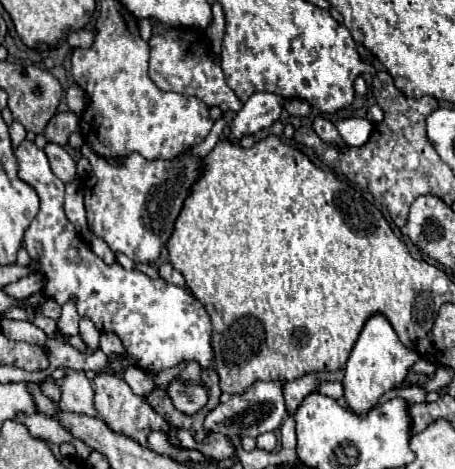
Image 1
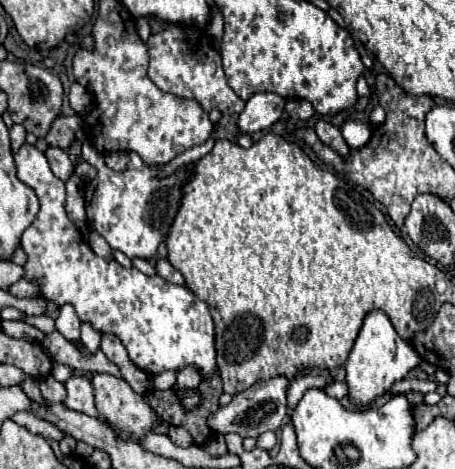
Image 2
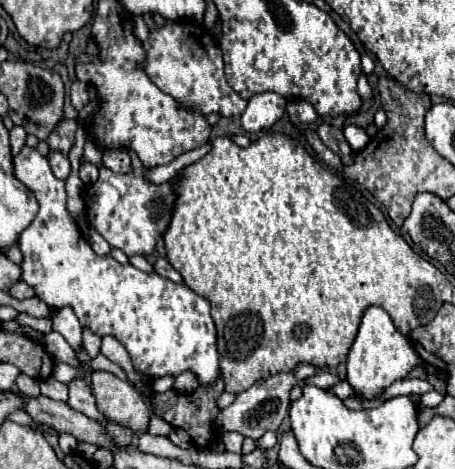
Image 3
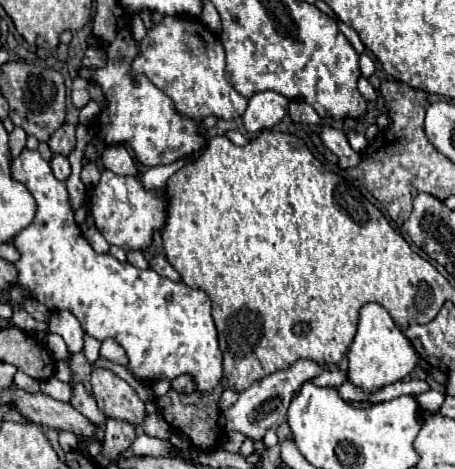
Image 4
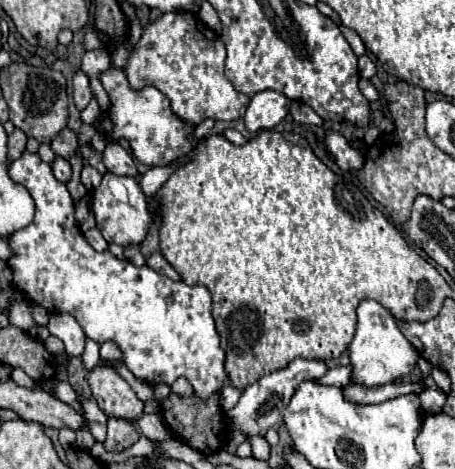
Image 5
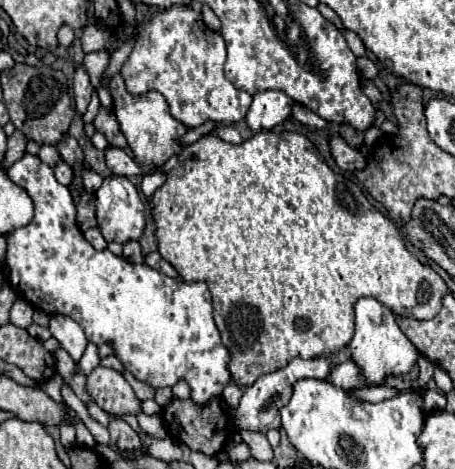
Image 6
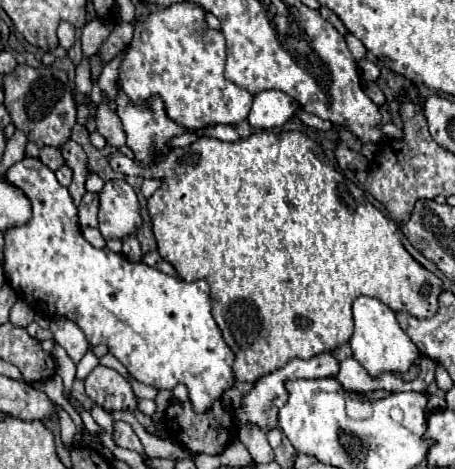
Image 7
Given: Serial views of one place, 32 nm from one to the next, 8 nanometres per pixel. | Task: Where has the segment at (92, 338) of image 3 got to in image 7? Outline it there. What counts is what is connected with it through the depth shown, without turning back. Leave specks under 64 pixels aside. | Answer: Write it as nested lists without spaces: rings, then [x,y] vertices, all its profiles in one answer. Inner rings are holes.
[[[88,350],[86,352],[86,356],[80,360],[80,364],[78,364],[78,370],[76,370],[76,378],[78,380],[84,380],[90,372],[92,372],[92,368],[96,368],[98,366],[98,358],[92,354],[92,350]]]

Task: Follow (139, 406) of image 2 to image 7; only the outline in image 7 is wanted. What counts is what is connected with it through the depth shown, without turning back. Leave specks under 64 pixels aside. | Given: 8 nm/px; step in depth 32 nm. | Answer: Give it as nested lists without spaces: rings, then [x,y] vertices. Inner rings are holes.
[[[96,366],[84,380],[86,394],[104,410],[136,410],[136,396],[124,376],[106,366]]]

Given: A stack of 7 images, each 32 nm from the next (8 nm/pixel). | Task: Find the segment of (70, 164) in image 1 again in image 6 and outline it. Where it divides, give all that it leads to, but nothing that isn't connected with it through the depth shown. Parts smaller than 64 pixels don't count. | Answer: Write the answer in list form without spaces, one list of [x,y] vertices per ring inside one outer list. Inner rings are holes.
[[[60,162],[60,164],[54,168],[54,176],[56,176],[56,180],[58,180],[60,184],[70,186],[70,182],[72,182],[72,178],[74,178],[74,172],[72,172],[72,168],[70,168],[66,162]]]

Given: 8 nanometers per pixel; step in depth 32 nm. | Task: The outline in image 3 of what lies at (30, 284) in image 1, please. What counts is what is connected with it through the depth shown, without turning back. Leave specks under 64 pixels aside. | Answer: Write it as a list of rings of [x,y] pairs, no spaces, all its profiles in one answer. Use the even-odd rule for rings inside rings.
[[[16,282],[8,292],[10,292],[10,296],[14,296],[16,300],[24,300],[24,298],[32,298],[32,296],[34,296],[34,290],[32,290],[28,284],[24,284],[24,282]]]

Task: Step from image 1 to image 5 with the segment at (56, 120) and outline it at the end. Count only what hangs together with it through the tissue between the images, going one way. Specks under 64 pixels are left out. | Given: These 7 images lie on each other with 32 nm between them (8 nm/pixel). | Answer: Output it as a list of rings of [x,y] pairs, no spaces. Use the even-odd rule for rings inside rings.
[[[66,128],[60,132],[60,136],[50,144],[52,150],[62,156],[64,160],[72,160],[80,150],[78,150],[78,138]]]

